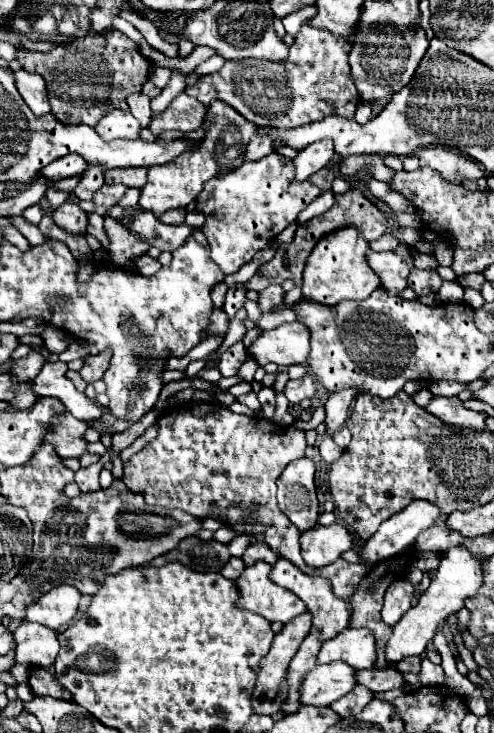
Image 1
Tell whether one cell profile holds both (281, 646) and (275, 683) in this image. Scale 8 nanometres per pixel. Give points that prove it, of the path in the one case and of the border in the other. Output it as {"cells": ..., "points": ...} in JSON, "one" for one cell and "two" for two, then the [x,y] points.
{"cells":"one","points":[[277,665]]}

